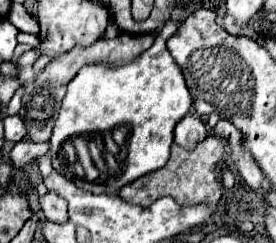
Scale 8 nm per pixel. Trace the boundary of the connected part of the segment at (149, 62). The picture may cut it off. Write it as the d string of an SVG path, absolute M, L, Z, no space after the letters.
M167 21L153 47L133 61L121 67L103 61L91 63L71 79L49 141L49 159L55 171L81 189L115 195L123 185L161 169L169 161L173 129L193 103L181 67L165 47L177 25Z

